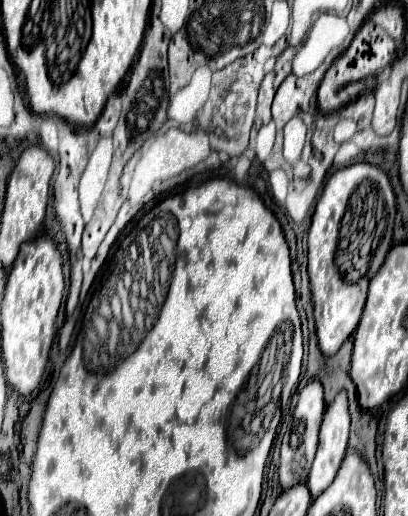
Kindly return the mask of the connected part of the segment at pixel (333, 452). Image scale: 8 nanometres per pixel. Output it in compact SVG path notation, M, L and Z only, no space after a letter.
M341 391L335 401L327 407L321 433L319 433L319 449L307 479L307 487L317 499L335 479L337 469L345 457L349 439L349 411L347 411L347 393Z

